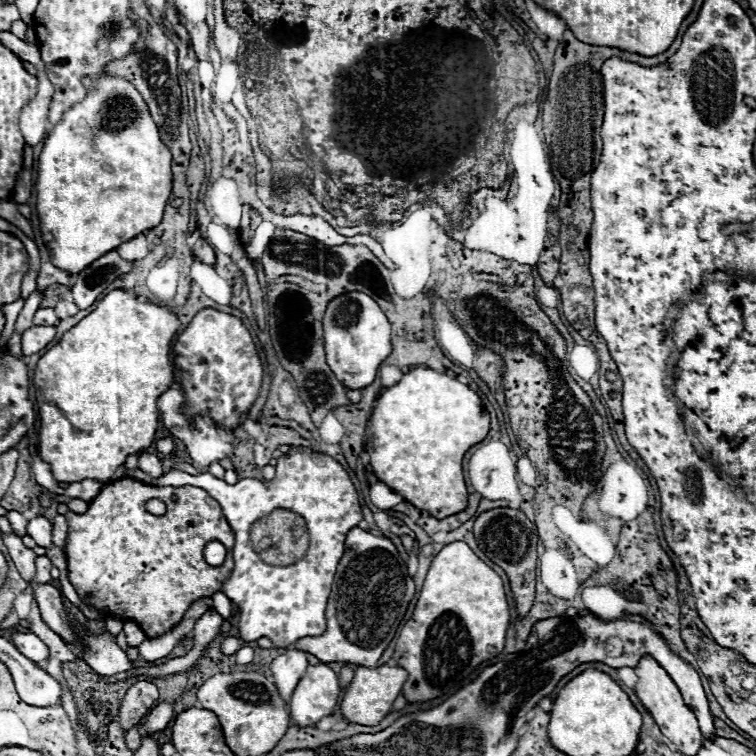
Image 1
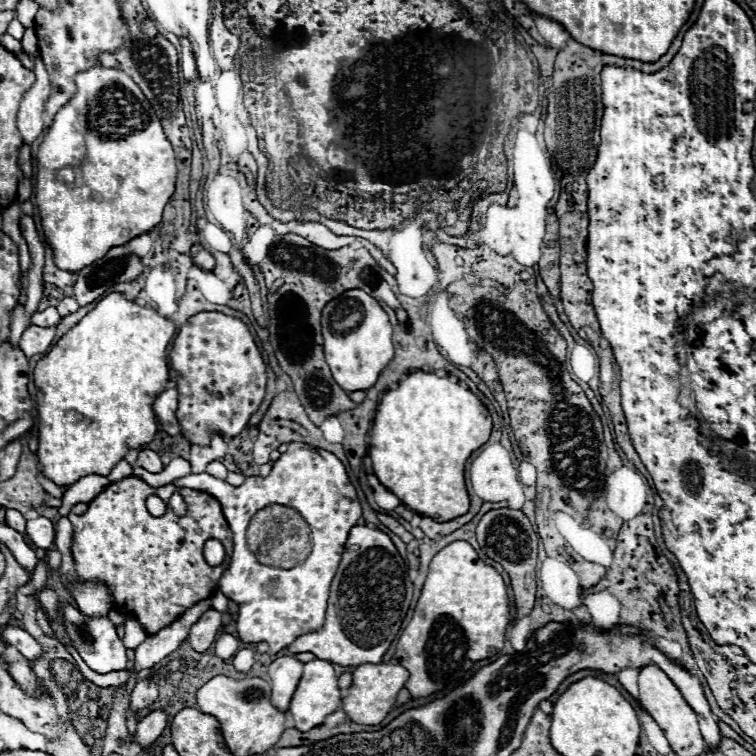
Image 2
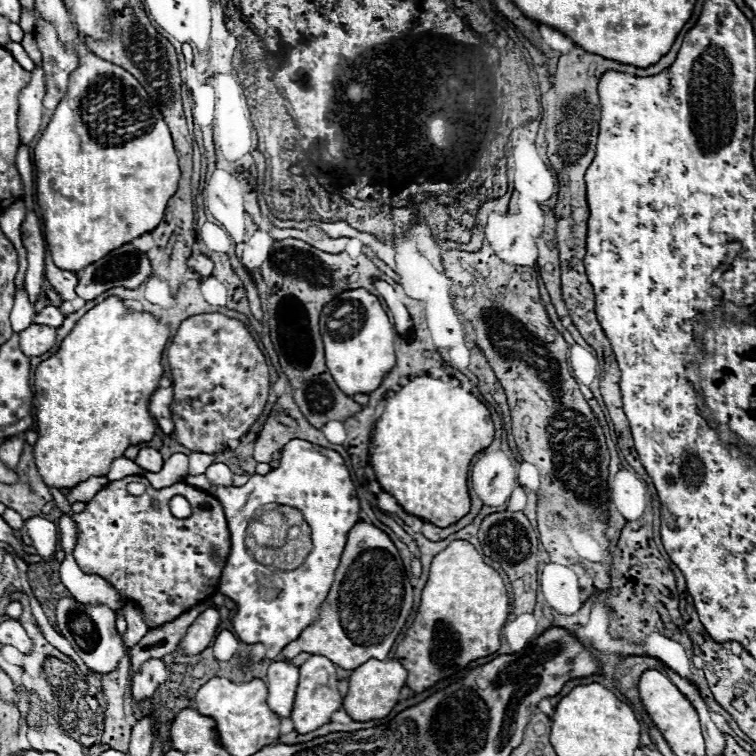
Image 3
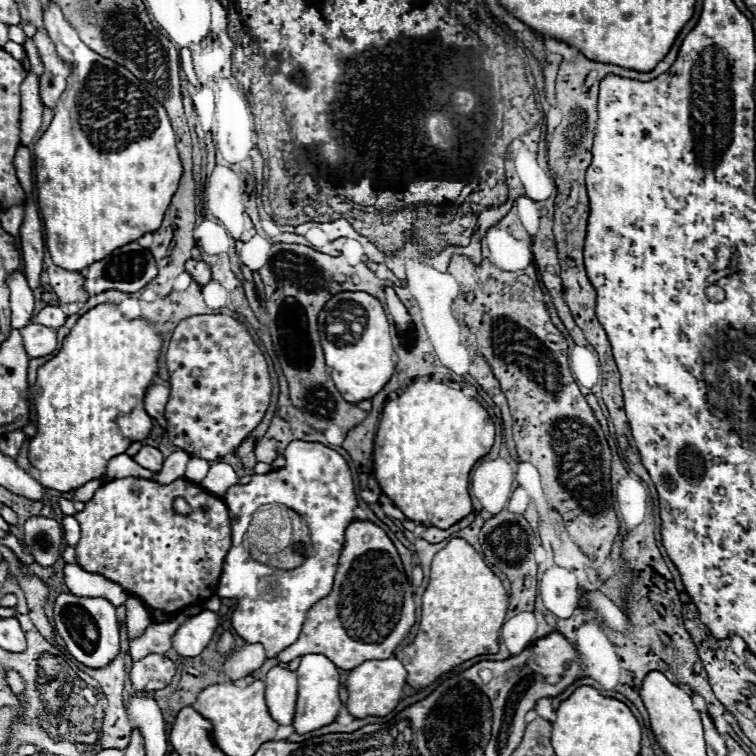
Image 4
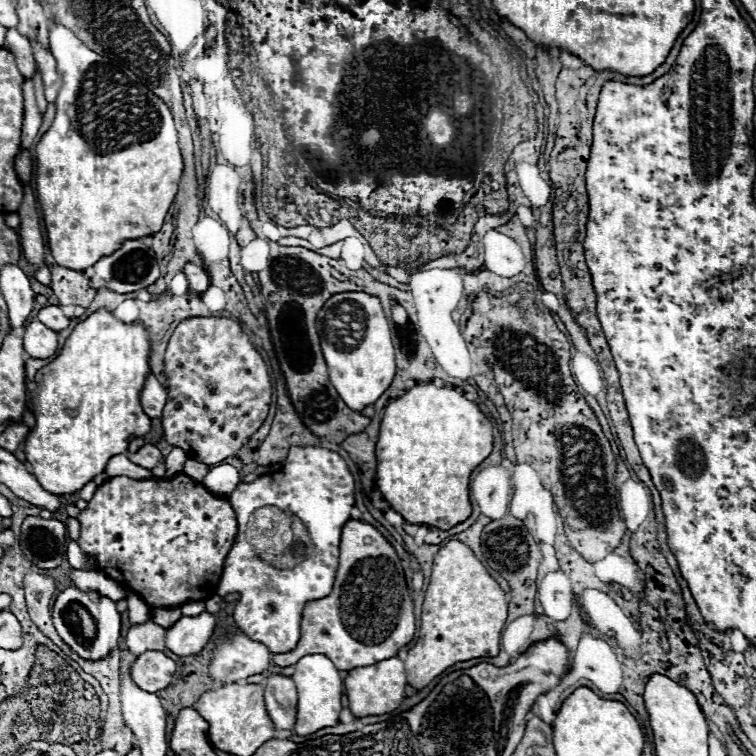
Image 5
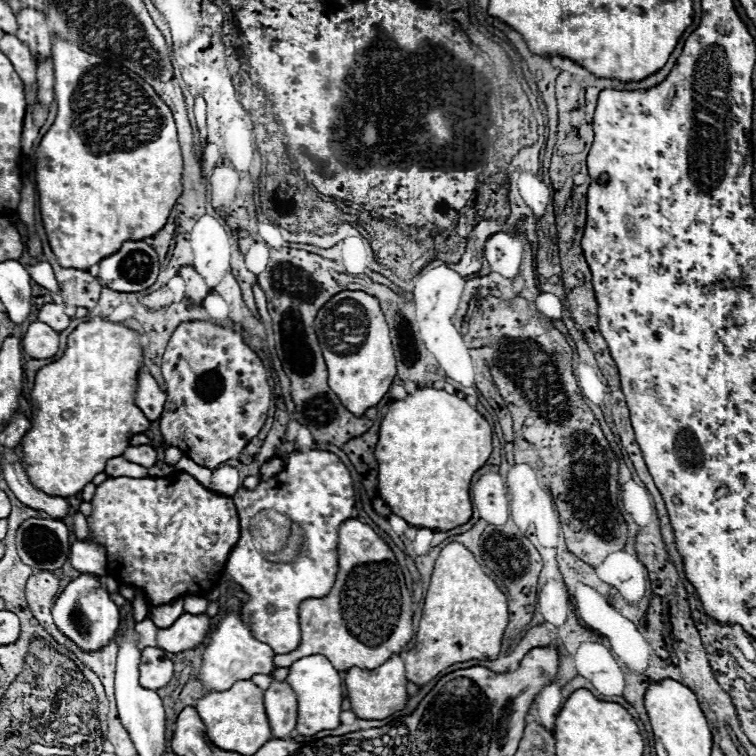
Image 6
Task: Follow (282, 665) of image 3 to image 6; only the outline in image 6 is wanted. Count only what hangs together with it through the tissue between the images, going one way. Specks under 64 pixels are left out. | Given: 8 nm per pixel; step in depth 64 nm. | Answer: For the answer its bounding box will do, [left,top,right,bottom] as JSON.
[264,680,296,738]

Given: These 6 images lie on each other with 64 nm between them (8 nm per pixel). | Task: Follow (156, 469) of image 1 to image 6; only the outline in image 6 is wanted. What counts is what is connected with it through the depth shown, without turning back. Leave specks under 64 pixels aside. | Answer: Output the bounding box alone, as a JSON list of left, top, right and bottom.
[122,446,158,468]

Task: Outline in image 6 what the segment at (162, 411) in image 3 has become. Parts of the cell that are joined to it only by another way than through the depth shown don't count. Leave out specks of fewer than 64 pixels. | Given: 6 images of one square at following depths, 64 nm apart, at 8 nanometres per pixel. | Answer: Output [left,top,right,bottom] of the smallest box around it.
[136,370,166,420]

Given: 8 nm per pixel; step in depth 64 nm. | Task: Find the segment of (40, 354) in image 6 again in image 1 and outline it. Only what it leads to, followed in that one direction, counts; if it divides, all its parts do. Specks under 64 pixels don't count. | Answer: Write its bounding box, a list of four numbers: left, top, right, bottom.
[22,326,56,356]

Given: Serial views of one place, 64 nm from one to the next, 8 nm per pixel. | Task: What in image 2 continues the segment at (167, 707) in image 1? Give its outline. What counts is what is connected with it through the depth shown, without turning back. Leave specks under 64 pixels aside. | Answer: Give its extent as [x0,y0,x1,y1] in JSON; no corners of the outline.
[136,710,168,748]

